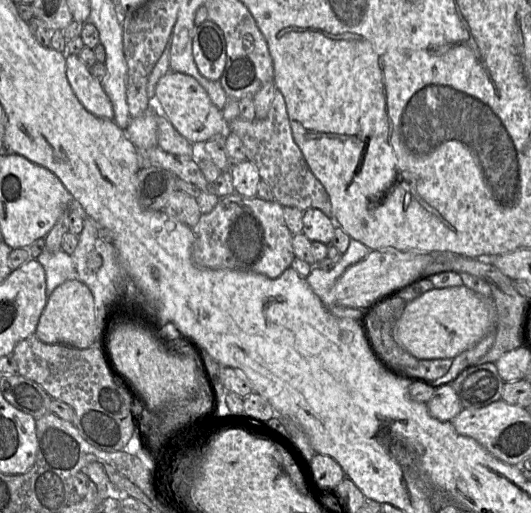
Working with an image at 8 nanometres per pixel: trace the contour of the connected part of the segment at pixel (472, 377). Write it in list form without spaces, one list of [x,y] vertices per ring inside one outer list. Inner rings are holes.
[[[483,363],[465,369],[447,385],[452,386],[463,409],[472,409],[501,400],[504,384],[495,363]]]

